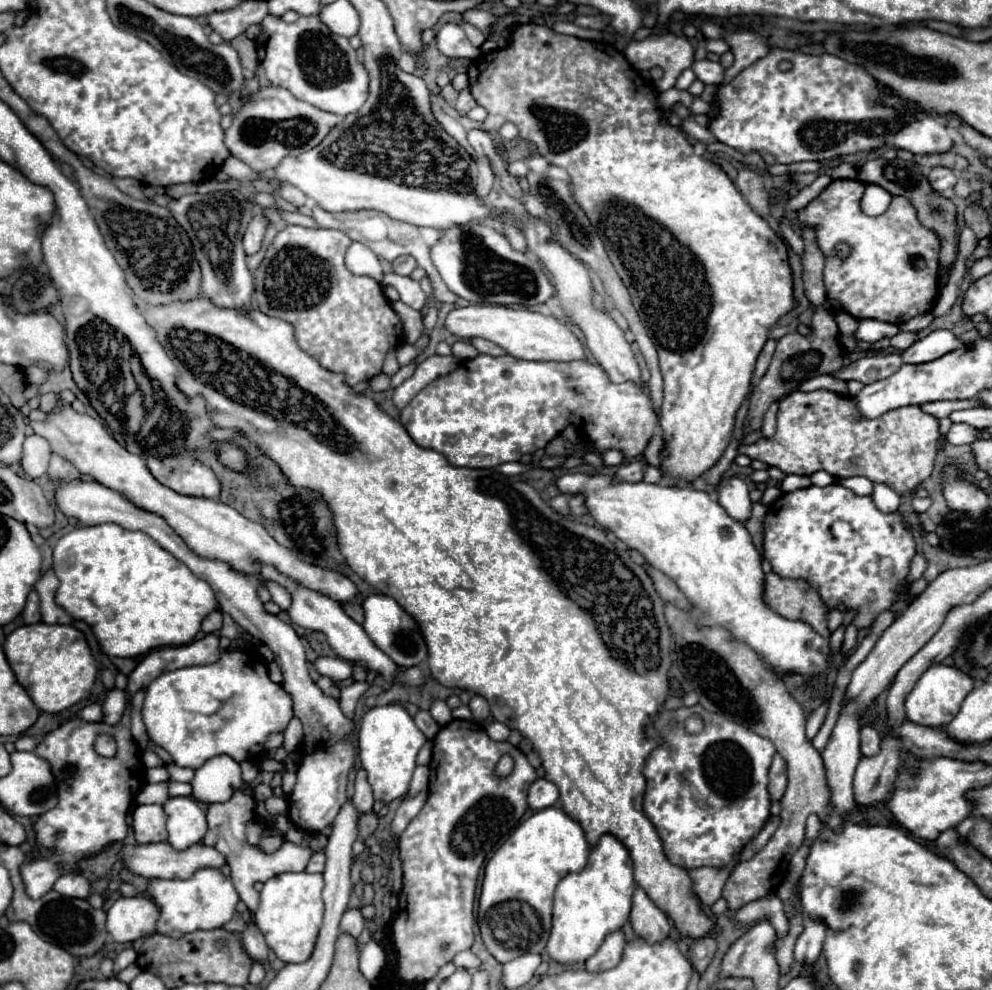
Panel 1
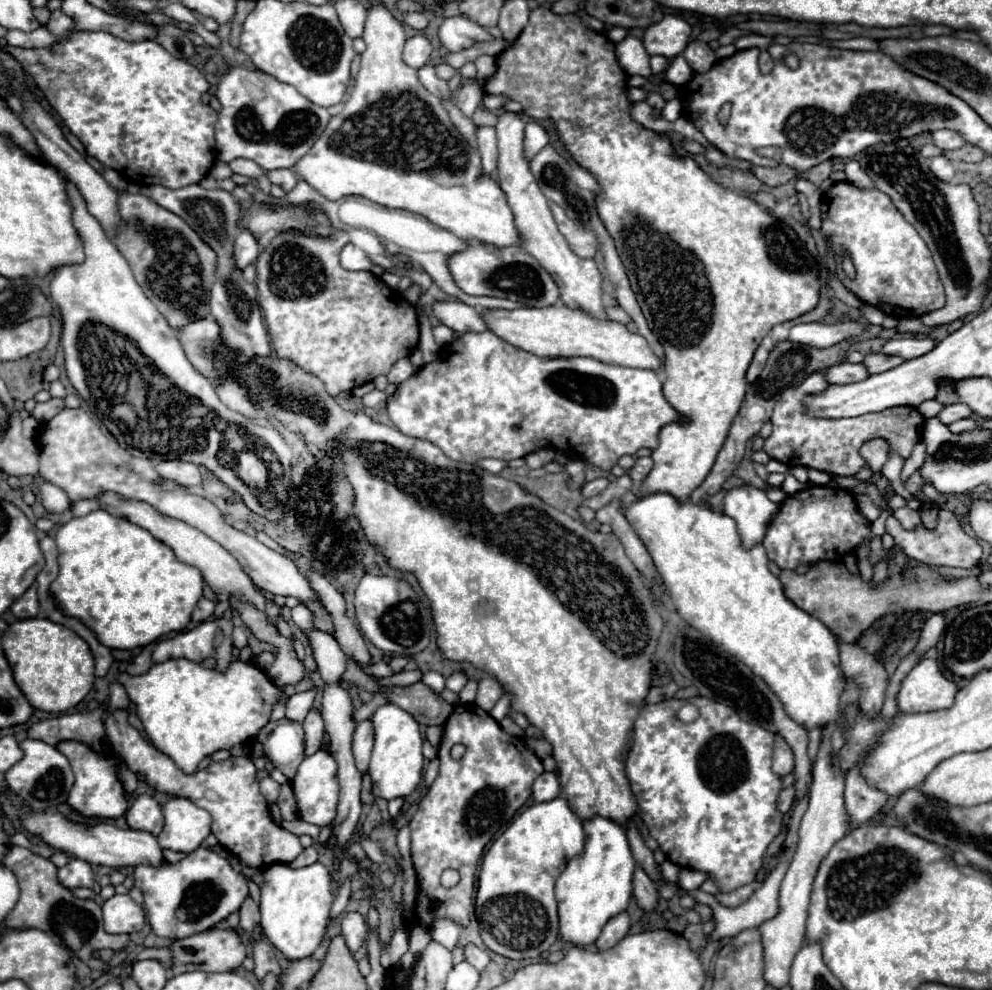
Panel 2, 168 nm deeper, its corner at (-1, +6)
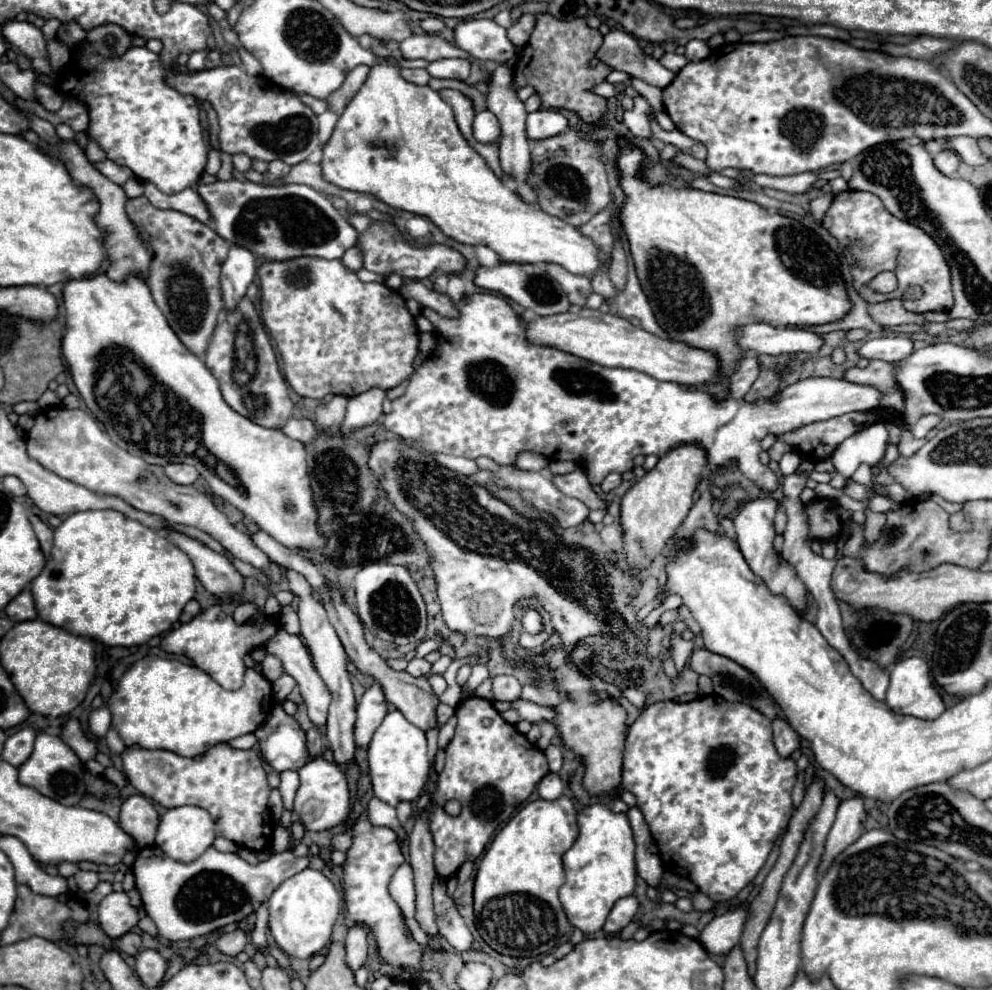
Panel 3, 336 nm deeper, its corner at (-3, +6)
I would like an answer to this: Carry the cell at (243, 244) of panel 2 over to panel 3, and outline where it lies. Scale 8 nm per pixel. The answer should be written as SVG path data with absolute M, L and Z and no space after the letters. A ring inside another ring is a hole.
M231 245L229 257L221 269L221 291L225 309L233 309L237 301L245 295L247 287L255 279L257 267L255 257L249 249L241 249L241 245Z

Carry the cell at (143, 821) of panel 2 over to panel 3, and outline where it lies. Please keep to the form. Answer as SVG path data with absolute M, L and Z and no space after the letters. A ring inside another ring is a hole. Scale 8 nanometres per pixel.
M133 795L121 805L119 825L129 833L139 847L149 847L155 841L159 813L153 803L143 795Z

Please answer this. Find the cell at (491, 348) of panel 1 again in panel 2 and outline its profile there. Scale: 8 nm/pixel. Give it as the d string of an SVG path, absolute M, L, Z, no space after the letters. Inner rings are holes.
M437 301L433 305L433 315L443 325L447 325L449 329L453 329L457 333L487 329L481 315L473 307L469 307L469 305L461 303L461 301Z

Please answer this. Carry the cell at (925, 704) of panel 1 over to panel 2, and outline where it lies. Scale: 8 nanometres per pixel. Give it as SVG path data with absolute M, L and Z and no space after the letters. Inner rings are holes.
M921 659L901 681L897 707L903 713L927 713L949 709L955 701L957 687L945 679L935 659Z

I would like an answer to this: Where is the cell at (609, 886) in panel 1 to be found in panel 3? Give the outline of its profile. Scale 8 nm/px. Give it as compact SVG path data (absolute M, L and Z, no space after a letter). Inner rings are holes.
M595 803L579 811L577 823L579 837L573 843L573 847L563 855L565 883L559 889L561 905L565 909L569 923L581 929L585 935L597 933L601 929L607 935L619 935L633 921L639 905L637 899L633 897L637 873L635 873L635 841L631 825L625 813L613 813L603 803Z

